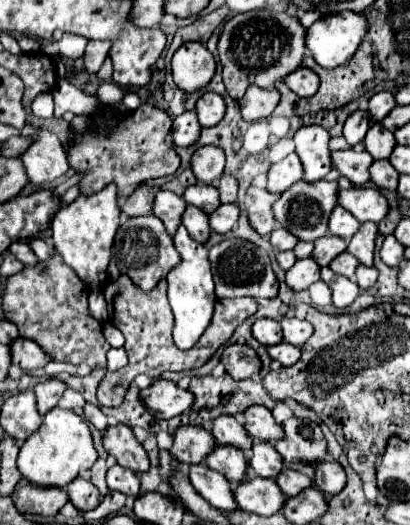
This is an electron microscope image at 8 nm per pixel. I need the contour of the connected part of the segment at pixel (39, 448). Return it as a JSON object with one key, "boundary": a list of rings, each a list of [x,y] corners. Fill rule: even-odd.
{"boundary":[[[55,407],[45,415],[43,425],[21,445],[17,467],[25,479],[41,487],[65,487],[81,469],[89,469],[97,459],[87,423],[73,411]]]}

